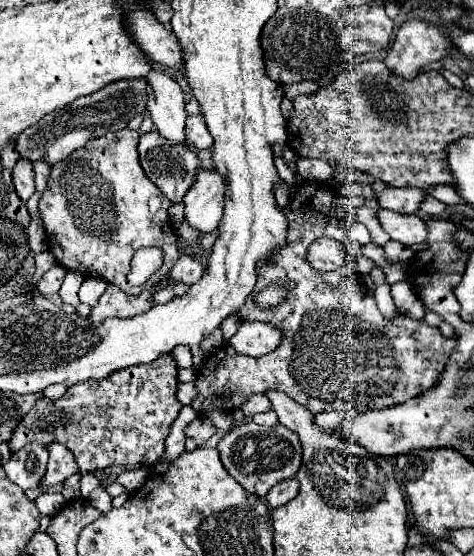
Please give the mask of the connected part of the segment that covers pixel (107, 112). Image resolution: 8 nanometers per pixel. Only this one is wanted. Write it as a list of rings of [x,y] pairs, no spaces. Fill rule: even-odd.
[[[122,79],[106,85],[102,91],[86,97],[78,97],[78,101],[66,105],[66,109],[56,109],[42,117],[42,121],[34,123],[22,135],[16,137],[16,153],[24,161],[46,161],[54,167],[58,161],[64,161],[74,149],[80,149],[88,139],[102,137],[106,133],[116,133],[128,125],[128,121],[146,109],[146,81],[144,79]],[[98,103],[104,113],[98,113]]]

